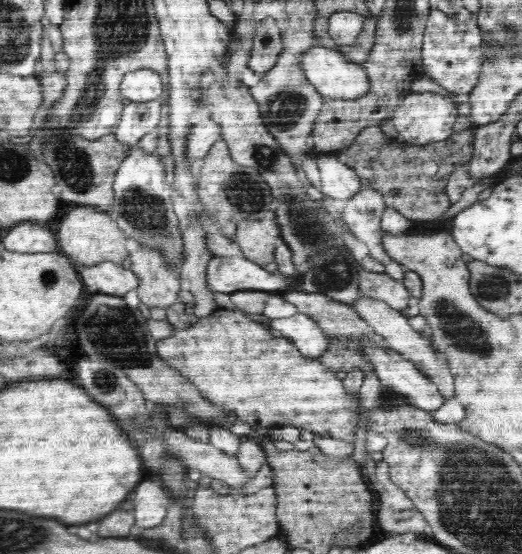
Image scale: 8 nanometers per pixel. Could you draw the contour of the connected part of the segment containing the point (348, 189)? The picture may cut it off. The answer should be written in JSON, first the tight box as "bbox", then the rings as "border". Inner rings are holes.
{"bbox":[316,156,365,203],"border":[[[320,156],[316,162],[322,182],[321,193],[326,198],[346,203],[363,190],[365,180],[346,166],[338,156]]]}

